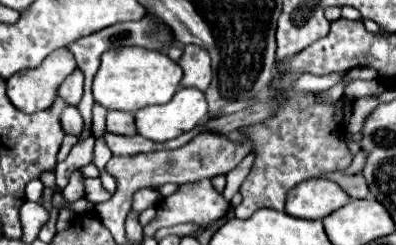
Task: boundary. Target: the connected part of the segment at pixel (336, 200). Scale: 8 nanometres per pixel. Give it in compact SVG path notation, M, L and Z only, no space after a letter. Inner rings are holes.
M329 179L301 181L287 193L285 213L299 219L323 219L343 207L349 195Z

